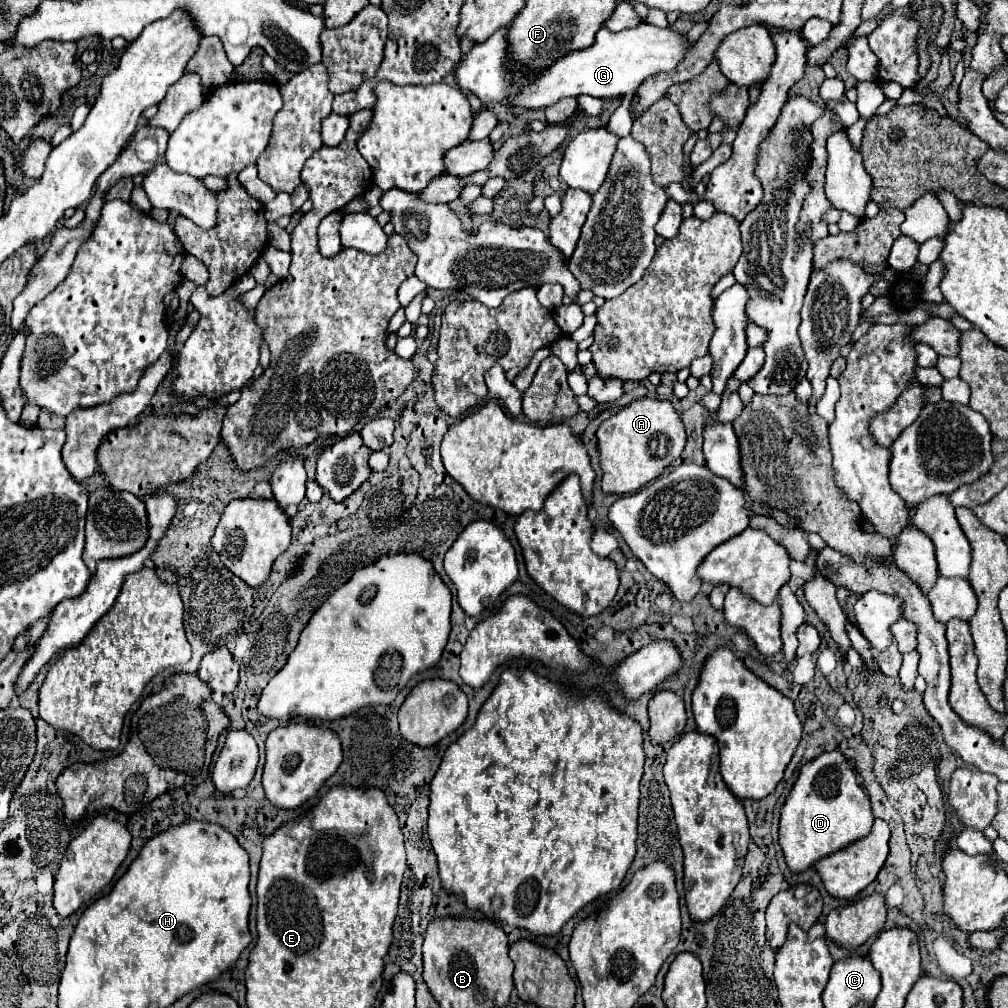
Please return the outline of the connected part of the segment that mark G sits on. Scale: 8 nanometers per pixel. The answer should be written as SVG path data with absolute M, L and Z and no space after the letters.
M639 23L633 29L623 29L623 31L609 31L607 27L601 27L597 31L595 43L583 51L571 51L571 55L565 55L565 59L557 59L551 67L547 67L541 73L529 73L527 67L523 65L511 65L509 63L509 41L507 41L507 31L509 27L503 27L499 31L495 31L495 35L491 35L487 41L483 43L475 43L471 47L471 51L467 51L465 55L461 55L459 67L455 67L455 81L463 91L469 91L473 95L479 97L479 101L483 105L489 103L509 103L511 107L517 109L543 109L549 107L553 103L557 103L563 97L579 97L579 95L591 95L591 97L619 97L619 95L633 95L637 91L637 87L663 71L673 71L683 59L685 53L693 47L693 43L687 39L687 35L671 31L667 29L659 29L653 27L649 23Z

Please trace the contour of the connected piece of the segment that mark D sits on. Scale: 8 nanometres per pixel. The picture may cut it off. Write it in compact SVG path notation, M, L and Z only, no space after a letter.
M823 751L807 761L785 799L779 823L779 843L791 871L803 871L817 859L865 837L873 825L869 795L859 783L859 773L839 751Z

